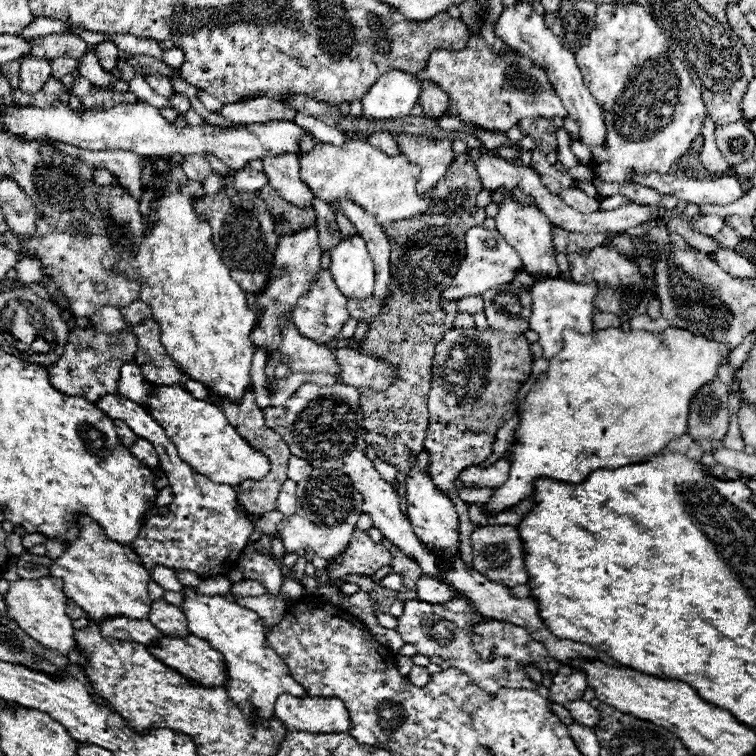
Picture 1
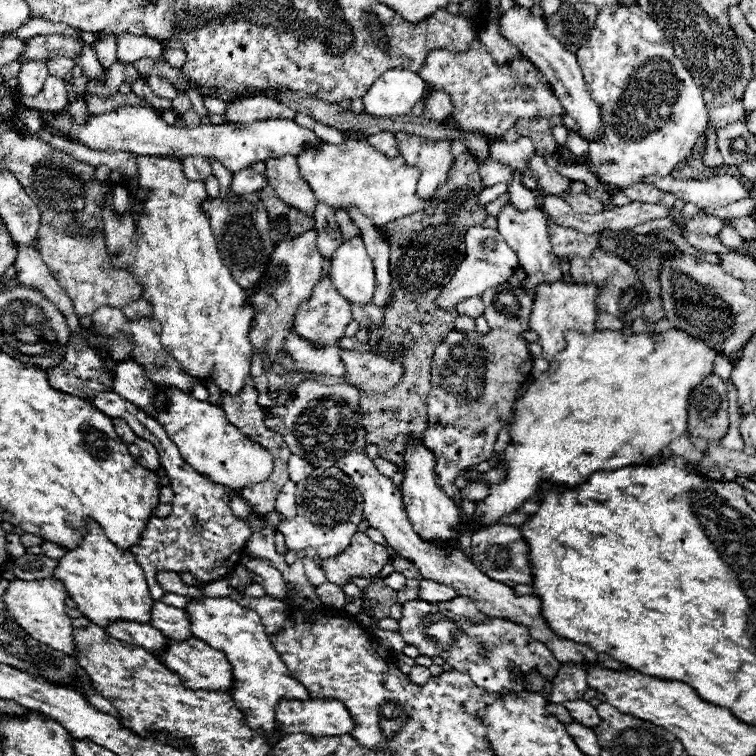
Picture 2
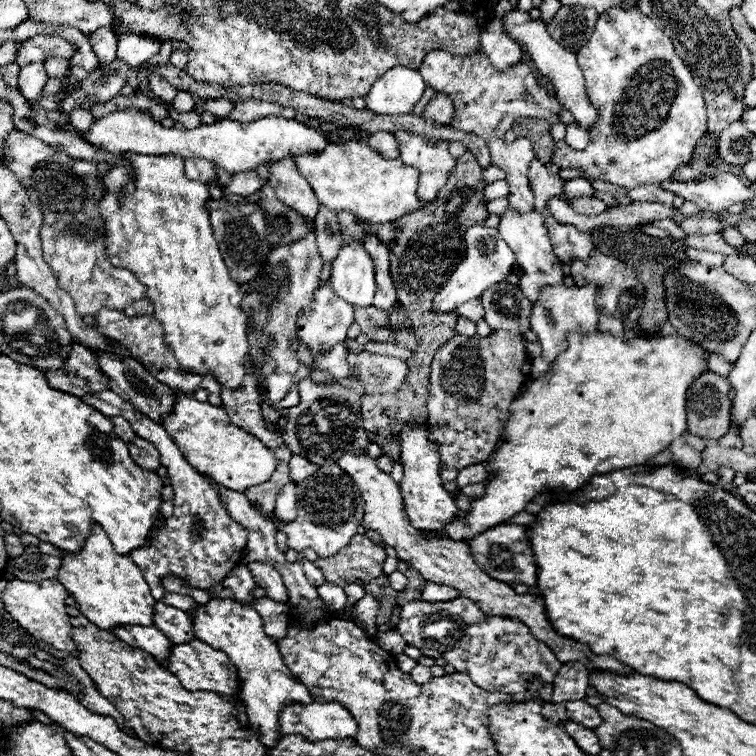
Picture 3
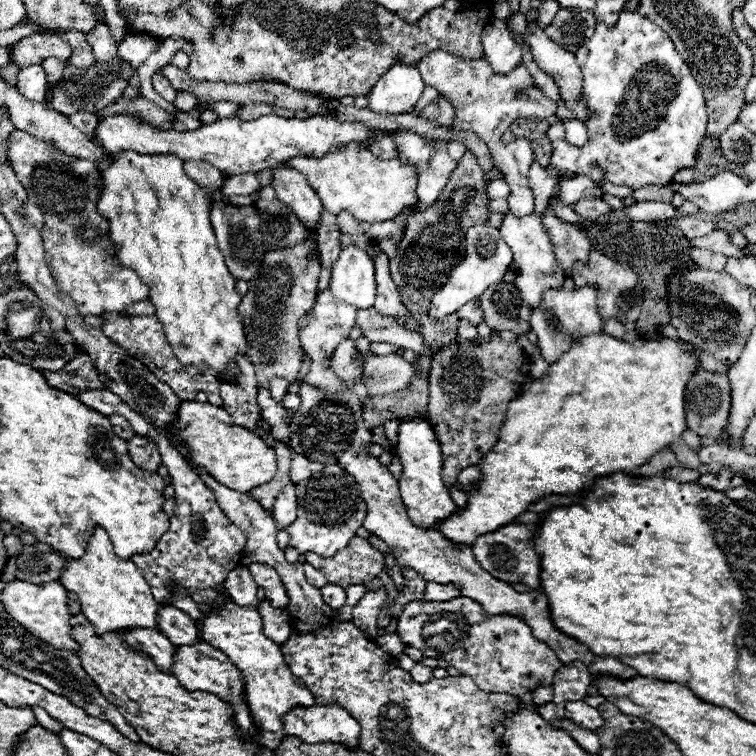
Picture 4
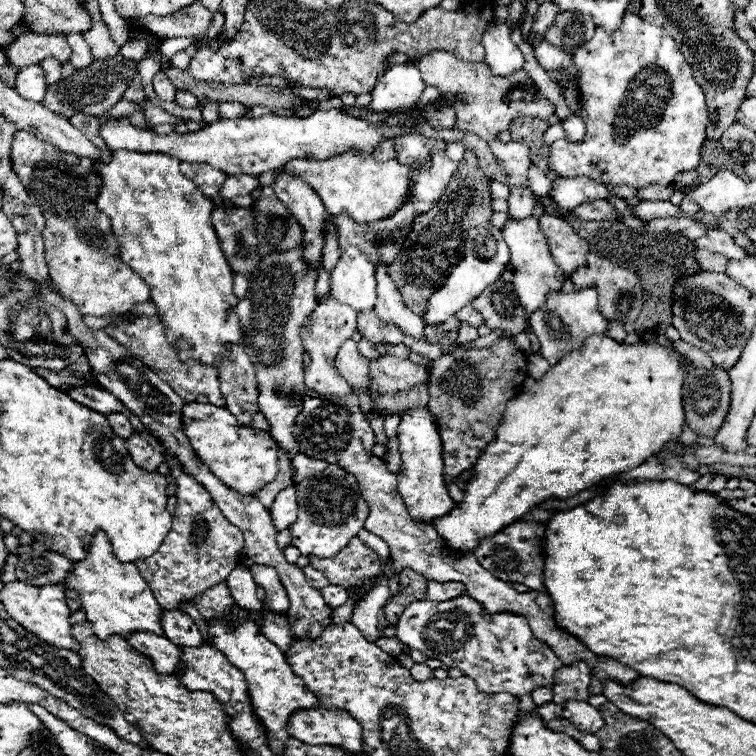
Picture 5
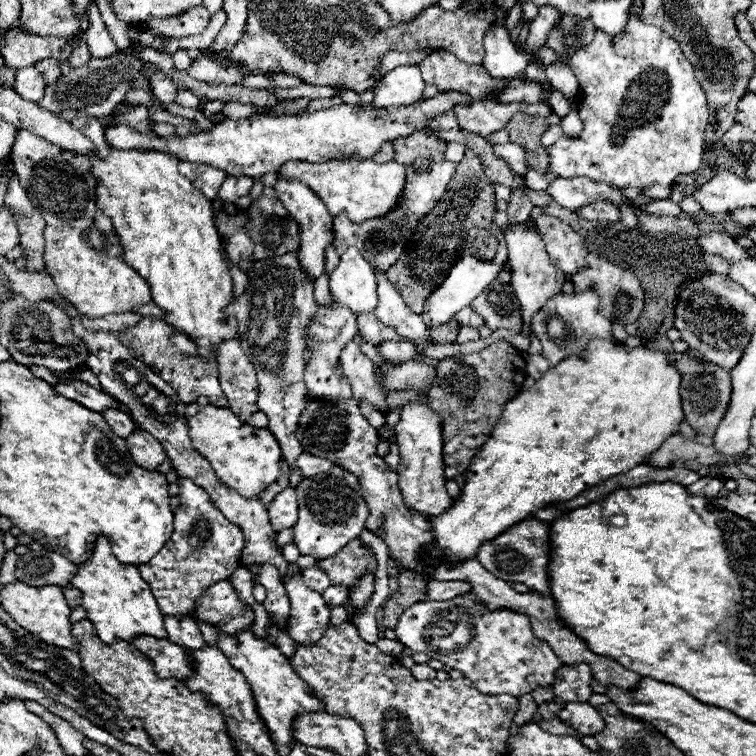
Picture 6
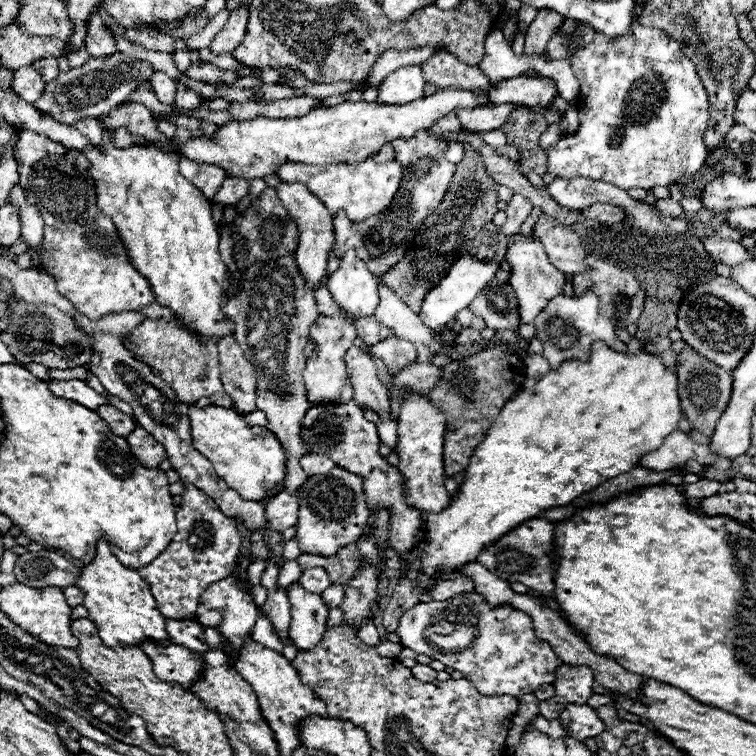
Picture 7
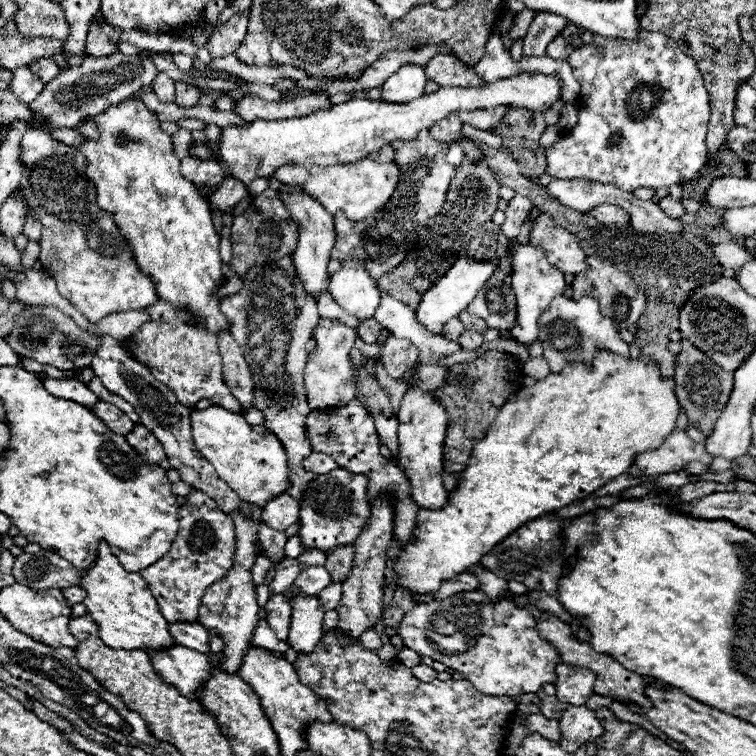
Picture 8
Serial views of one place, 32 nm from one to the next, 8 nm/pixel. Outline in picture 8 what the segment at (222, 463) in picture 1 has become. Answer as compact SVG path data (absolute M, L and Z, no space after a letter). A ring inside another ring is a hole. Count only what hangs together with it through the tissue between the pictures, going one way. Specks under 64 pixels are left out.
M210 406L206 410L190 408L190 420L194 446L204 458L210 460L210 464L214 464L216 474L242 500L264 506L268 500L288 490L286 450L270 430L264 426L250 426L244 416L220 406Z

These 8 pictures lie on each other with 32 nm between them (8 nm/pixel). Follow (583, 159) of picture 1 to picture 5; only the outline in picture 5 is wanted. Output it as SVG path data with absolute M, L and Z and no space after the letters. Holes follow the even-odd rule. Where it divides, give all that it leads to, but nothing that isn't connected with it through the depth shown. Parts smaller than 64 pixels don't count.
M572 114L570 118L566 118L564 122L562 122L562 126L564 126L564 132L566 132L566 140L574 140L574 142L580 142L580 140L584 140L584 122L582 122L582 118L578 118L576 114Z

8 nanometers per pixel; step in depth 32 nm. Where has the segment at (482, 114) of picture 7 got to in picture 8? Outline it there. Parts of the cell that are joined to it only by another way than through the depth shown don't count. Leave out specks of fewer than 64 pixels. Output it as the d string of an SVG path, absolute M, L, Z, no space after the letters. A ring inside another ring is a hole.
M508 108L478 109L470 112L458 112L462 124L468 124L478 130L490 130L504 118Z

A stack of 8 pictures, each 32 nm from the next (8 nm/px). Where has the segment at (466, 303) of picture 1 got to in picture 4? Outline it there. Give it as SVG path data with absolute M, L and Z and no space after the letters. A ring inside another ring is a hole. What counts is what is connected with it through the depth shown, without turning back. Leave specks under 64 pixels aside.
M468 302L464 308L458 310L458 316L468 320L468 322L472 322L476 326L476 324L482 322L482 308L476 306L476 302Z

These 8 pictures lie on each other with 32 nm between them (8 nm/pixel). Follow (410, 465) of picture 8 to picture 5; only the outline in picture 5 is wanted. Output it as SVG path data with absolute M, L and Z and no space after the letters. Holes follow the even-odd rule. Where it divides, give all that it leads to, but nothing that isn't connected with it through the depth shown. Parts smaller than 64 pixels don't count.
M428 408L412 410L410 414L402 416L402 422L398 426L398 442L400 442L398 452L402 458L402 468L398 474L398 488L408 508L408 514L416 522L422 522L422 524L432 524L436 518L450 514L456 504L450 498L448 488L442 478L442 470L444 470L442 444L440 444L434 418L428 412Z

